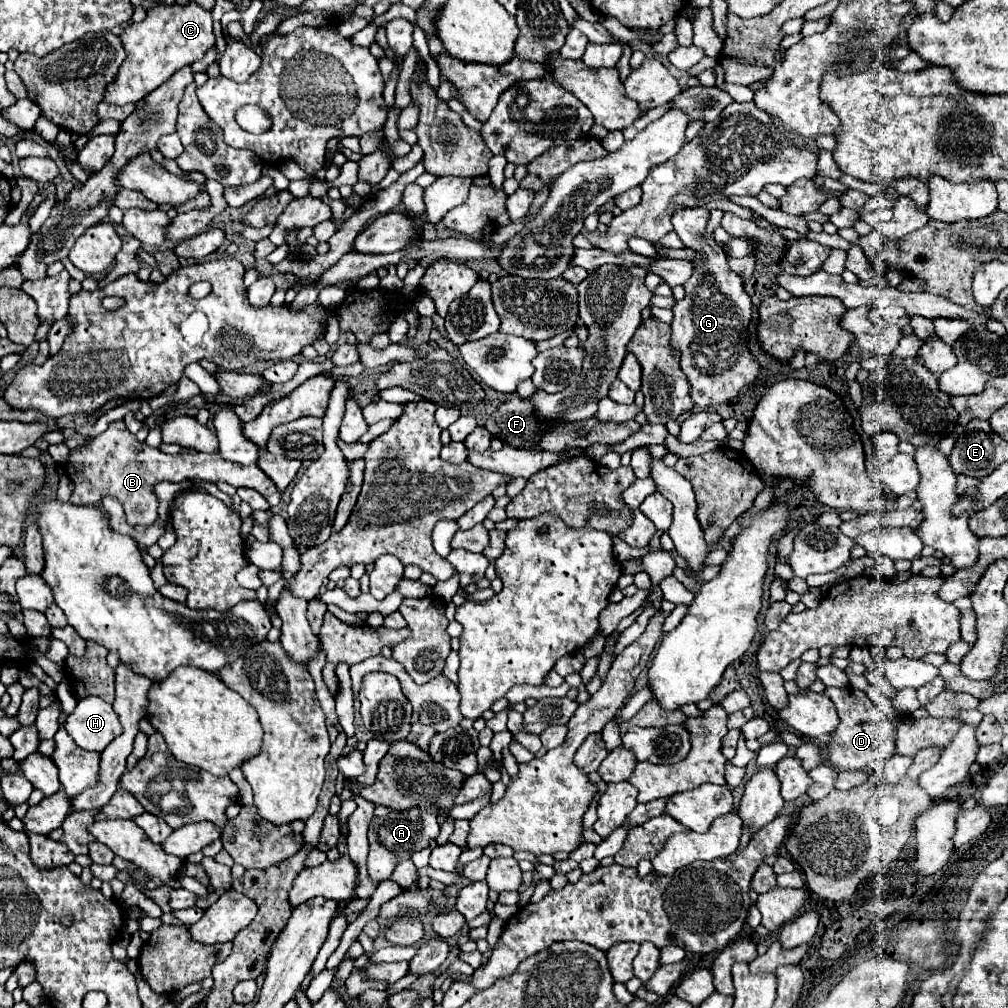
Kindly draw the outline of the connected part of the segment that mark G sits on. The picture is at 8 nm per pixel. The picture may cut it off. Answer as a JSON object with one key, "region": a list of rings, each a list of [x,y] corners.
{"region":[[[703,207],[683,209],[673,215],[673,227],[685,249],[695,251],[693,275],[683,285],[685,297],[673,307],[671,345],[681,349],[681,369],[691,383],[691,399],[697,409],[715,407],[737,397],[737,393],[755,383],[763,367],[747,349],[747,325],[751,323],[751,299],[743,291],[743,281],[727,265],[727,255],[713,237],[705,237],[709,213]]]}

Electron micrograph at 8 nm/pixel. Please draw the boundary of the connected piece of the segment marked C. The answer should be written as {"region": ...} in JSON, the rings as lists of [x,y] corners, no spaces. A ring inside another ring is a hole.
{"region":[[[189,1],[187,5],[159,5],[159,7],[153,7],[147,11],[147,17],[145,21],[141,23],[133,23],[131,27],[127,27],[123,33],[121,33],[121,41],[123,41],[123,47],[127,51],[127,59],[125,63],[121,65],[119,69],[119,75],[117,79],[109,85],[109,89],[105,91],[105,99],[113,105],[127,105],[127,103],[137,103],[141,101],[141,97],[149,95],[151,91],[155,91],[159,85],[163,85],[165,81],[169,81],[169,77],[177,71],[177,69],[183,69],[185,65],[191,65],[199,59],[205,57],[207,49],[211,49],[215,45],[215,33],[213,33],[213,19],[211,19],[211,13],[205,11],[203,7],[199,7],[197,3]]]}

